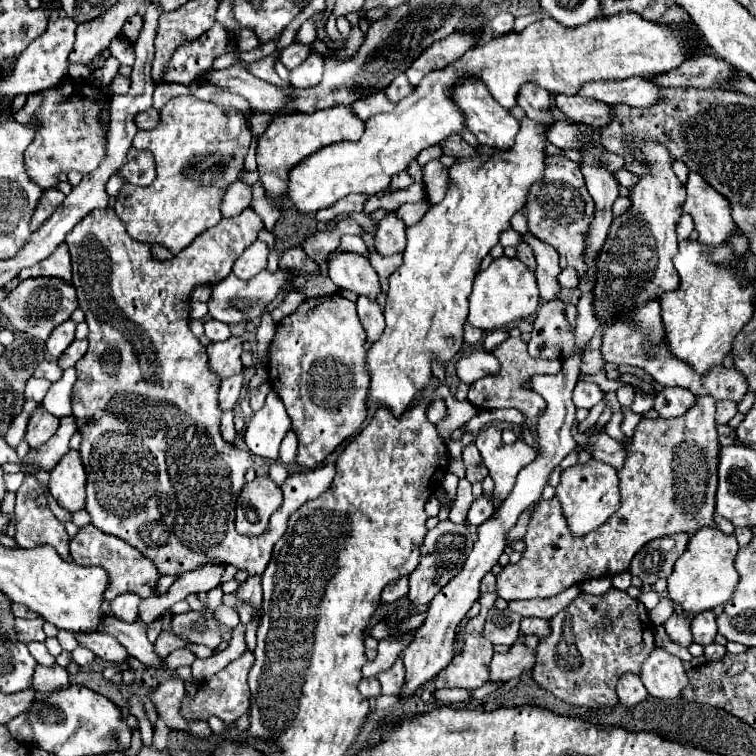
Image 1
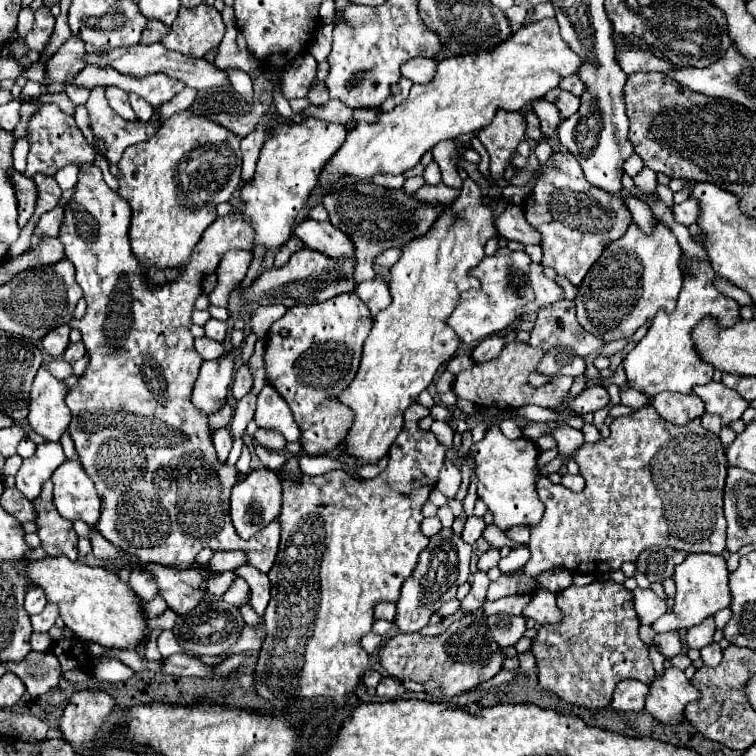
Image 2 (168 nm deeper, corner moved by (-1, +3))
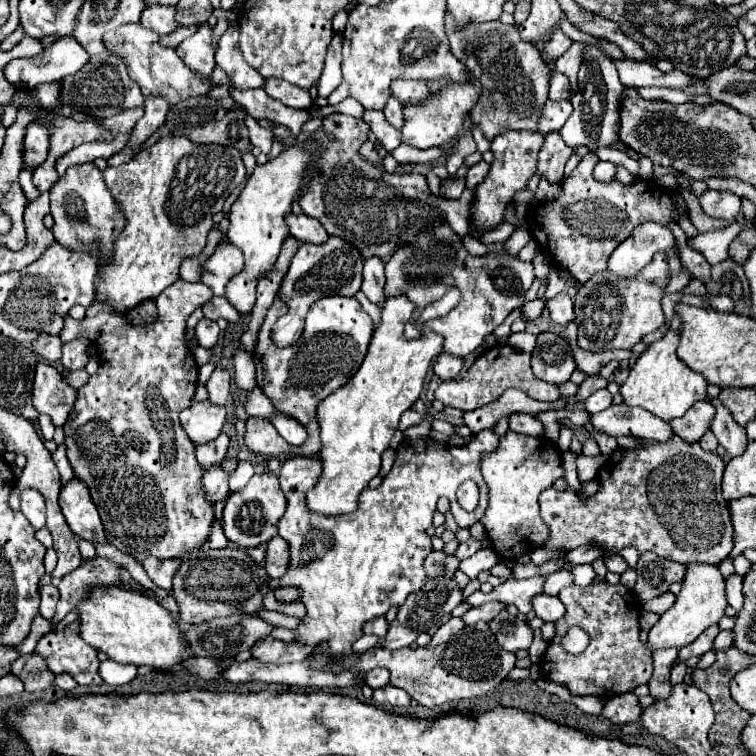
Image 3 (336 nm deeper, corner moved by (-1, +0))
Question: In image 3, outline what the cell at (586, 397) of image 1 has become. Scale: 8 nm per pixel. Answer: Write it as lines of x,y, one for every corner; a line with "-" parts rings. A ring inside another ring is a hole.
597,390
583,404
585,404
585,410
589,414
597,414
597,412
601,412
601,410
611,406
611,394
607,390

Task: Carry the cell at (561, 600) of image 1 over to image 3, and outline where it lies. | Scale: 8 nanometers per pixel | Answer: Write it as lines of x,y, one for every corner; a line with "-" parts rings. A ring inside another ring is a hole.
485,602
477,608
471,608
469,612
463,614
463,620
465,624
475,624
479,620
485,620
485,622
491,622
499,612
505,610
505,604
503,602

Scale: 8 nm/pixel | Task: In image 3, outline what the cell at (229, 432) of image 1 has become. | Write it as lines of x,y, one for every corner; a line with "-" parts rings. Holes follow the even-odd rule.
223,462
207,468
207,472
203,476
203,486
205,486
207,498
211,498
211,502
217,502
229,494
229,478
231,478
231,474
225,472

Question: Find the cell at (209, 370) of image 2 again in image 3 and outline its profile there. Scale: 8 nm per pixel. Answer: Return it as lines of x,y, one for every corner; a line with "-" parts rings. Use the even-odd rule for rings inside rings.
211,400
193,402
189,406
189,410
183,410
179,414
179,418
181,418
183,428
187,430
189,438
195,444
205,444
219,436
223,424
225,424
225,408
211,404

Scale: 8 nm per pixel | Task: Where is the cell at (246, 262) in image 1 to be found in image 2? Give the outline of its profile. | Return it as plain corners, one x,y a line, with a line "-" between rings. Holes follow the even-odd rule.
231,249
231,251
227,251
227,255
223,255
223,259
219,261
219,267
215,271
217,285
208,296
211,305
228,308
229,293
245,277
245,273
251,265
251,259
253,259
253,253
245,251
245,249

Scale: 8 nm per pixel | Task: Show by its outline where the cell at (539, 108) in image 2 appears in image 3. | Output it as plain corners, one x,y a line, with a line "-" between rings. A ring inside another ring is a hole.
557,130
547,132
545,142
537,156
537,168
551,184
557,184
563,178
563,168
571,154
573,154
573,150
563,142
563,138

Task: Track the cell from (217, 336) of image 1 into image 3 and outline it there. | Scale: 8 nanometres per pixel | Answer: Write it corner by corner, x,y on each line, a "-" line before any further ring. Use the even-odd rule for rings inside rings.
203,318
203,320
197,324
197,328
195,328
195,338
197,338
197,342
199,342
201,346
213,348
213,346
217,344
217,340
219,340
219,326
217,326
217,322

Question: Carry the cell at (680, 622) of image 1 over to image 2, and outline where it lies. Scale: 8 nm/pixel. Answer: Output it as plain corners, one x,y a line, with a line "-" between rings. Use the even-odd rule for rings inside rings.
669,631
669,633
655,635
653,645
661,651
661,655
665,659
671,659
671,657
675,657
681,651
681,641
679,641
679,633
677,631

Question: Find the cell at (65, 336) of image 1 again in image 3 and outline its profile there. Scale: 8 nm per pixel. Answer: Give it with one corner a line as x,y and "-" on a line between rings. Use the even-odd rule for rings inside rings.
39,334
39,338
35,338
35,342
33,342
35,354
45,358
47,362
61,360
61,346
63,346
61,338
51,336
51,334

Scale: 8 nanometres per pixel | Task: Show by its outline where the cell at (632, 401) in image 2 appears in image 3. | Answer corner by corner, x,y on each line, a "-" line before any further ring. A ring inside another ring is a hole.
627,404
609,406
607,410
591,416
591,424
609,434
609,436
639,436
649,440
665,442
671,438
673,430
667,422
653,416
651,412
643,412
641,408
631,408

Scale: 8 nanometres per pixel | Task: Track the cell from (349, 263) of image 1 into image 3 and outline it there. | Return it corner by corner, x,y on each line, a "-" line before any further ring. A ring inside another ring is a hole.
287,214
287,226
291,236
295,236
299,242
323,244
329,238
323,224
317,218
311,218
305,214

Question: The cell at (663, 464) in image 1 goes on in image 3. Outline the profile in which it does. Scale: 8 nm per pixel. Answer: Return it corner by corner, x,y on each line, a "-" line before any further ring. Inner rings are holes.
673,434
667,442
655,442
655,440
645,440
645,438
637,438
637,436
633,436
633,438
639,442
639,446
637,448
617,448
609,456
607,464
597,474
599,490
591,498
581,500
573,490
558,491
552,487
543,490
539,494
541,518
549,526
549,536
547,536
547,542
543,544
543,548
555,550
555,552
569,552
569,550
575,550
579,546
597,546
597,548
601,548
601,550
605,550
609,554
621,554
623,548
633,546
633,548
637,548
639,554
643,554
643,552
655,552
657,556
669,558
669,560
679,562
679,564
691,564
691,562
719,564
733,550
733,524
731,524
731,516
729,516
727,502
723,498
723,492
721,492
721,478
723,478
723,470
725,470
725,462
721,460
721,456
717,456
715,452
705,452
699,446
699,442
685,442
677,434

